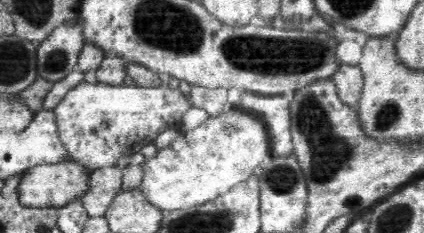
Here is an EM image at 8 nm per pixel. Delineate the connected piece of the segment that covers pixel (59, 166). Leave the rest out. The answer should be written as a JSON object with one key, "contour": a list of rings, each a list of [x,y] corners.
{"contour":[[[72,159],[70,161],[60,161],[56,165],[36,165],[36,167],[30,167],[30,169],[17,175],[22,177],[22,183],[19,184],[19,199],[27,207],[38,209],[44,209],[45,207],[62,208],[69,202],[80,201],[84,194],[88,193],[90,170]]]}

